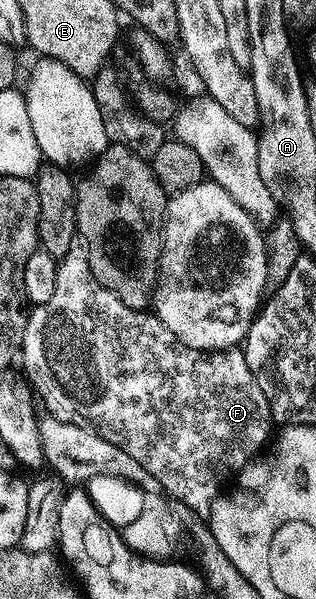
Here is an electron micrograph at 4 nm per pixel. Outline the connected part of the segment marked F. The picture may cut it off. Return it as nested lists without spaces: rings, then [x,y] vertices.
[[[81,242],[68,246],[68,254],[61,256],[57,263],[56,290],[52,293],[50,301],[37,305],[27,315],[26,329],[20,349],[20,364],[22,360],[23,366],[26,367],[26,376],[30,379],[31,386],[34,387],[34,390],[32,389],[33,395],[35,397],[38,395],[42,399],[43,406],[46,407],[45,411],[60,422],[89,426],[108,442],[120,446],[120,450],[132,454],[132,458],[136,458],[136,462],[140,462],[144,466],[144,470],[148,470],[148,474],[154,476],[155,485],[171,501],[177,502],[176,500],[179,500],[184,507],[190,508],[186,510],[189,510],[193,515],[203,518],[209,517],[212,502],[223,491],[222,483],[225,480],[233,481],[238,473],[267,447],[268,441],[271,439],[272,421],[268,398],[264,398],[264,390],[260,390],[252,370],[248,370],[245,351],[241,347],[235,346],[216,352],[202,352],[199,348],[193,348],[177,340],[172,334],[172,330],[168,330],[168,326],[164,326],[164,322],[160,322],[157,315],[146,310],[124,306],[124,302],[120,302],[120,298],[116,298],[116,294],[112,294],[112,290],[108,290],[104,286],[100,286],[100,282],[96,282],[96,278],[88,266],[86,246]]]

